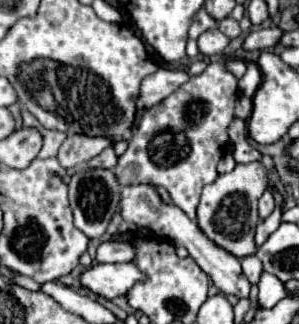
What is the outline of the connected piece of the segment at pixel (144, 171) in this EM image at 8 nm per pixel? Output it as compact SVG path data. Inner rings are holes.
M226 62L208 64L202 74L190 78L172 96L164 98L158 106L152 106L142 116L138 124L138 132L132 136L128 150L120 156L118 166L114 168L120 184L128 186L128 184L148 182L154 186L164 186L170 192L172 204L184 210L184 214L194 220L202 188L212 184L218 178L216 164L228 144L228 124L234 120L236 98L238 98L238 80L228 72Z

